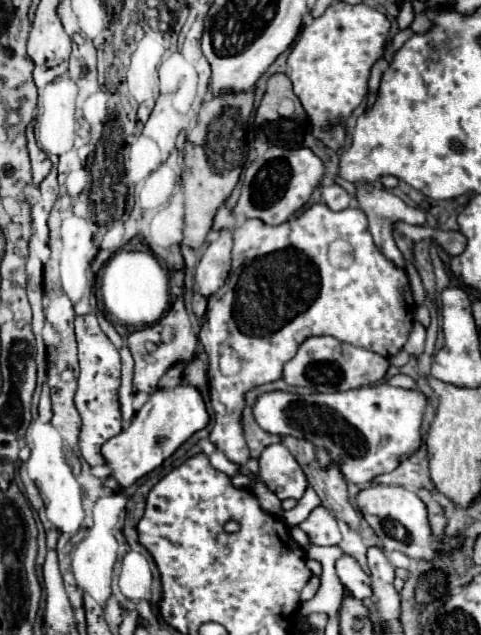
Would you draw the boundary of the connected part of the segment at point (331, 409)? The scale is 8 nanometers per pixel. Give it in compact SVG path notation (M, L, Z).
M389 383L351 389L345 393L297 395L289 391L269 391L255 399L253 417L267 433L307 439L323 447L339 463L347 481L357 485L373 481L381 473L393 471L403 459L419 449L421 417L427 397L421 391L399 389Z

